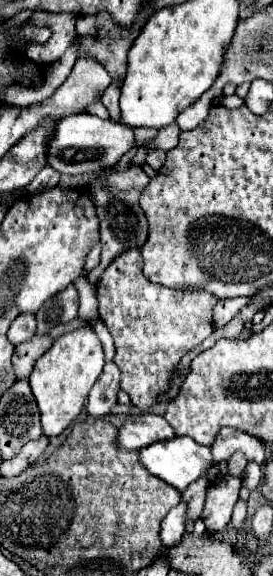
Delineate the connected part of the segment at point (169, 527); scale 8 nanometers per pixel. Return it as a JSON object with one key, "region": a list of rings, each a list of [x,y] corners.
{"region":[[[180,502],[176,508],[172,508],[172,510],[166,514],[166,518],[164,518],[164,522],[162,522],[162,532],[160,532],[162,542],[164,542],[166,546],[174,546],[174,544],[180,542],[180,538],[182,538],[182,534],[184,534],[184,530],[186,530],[184,512],[186,512],[184,502]]]}

